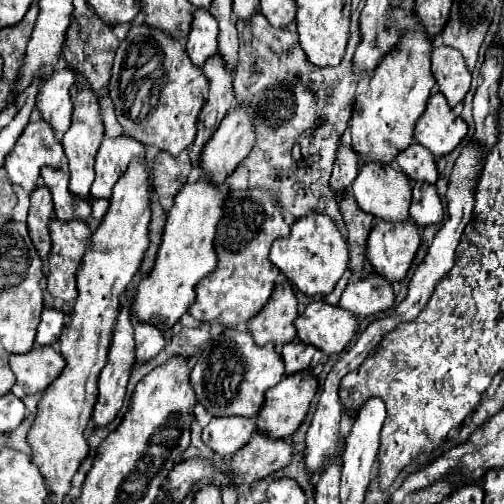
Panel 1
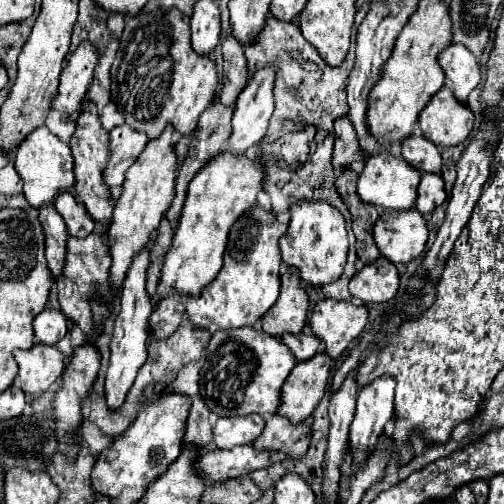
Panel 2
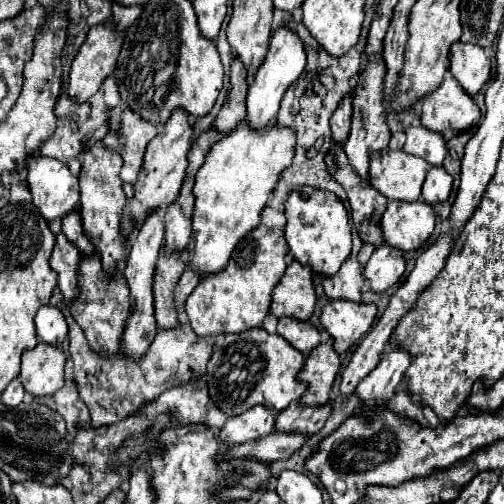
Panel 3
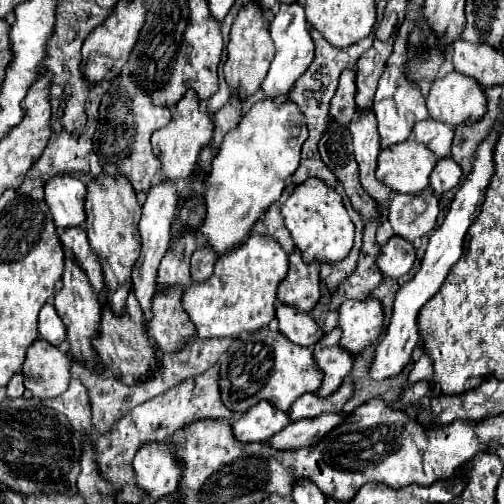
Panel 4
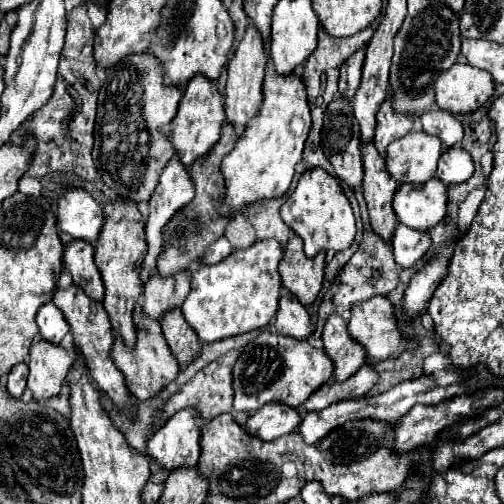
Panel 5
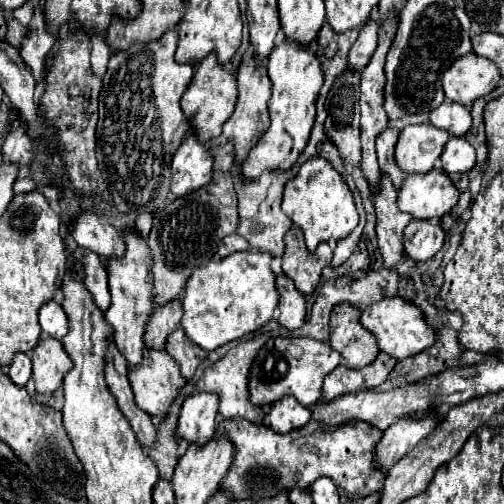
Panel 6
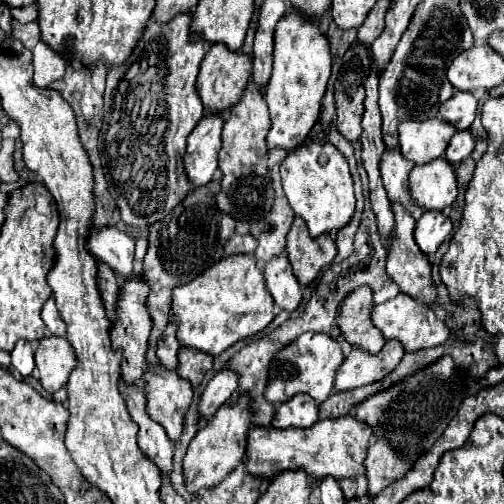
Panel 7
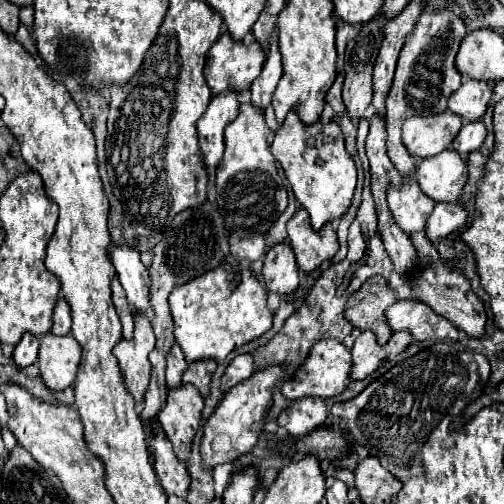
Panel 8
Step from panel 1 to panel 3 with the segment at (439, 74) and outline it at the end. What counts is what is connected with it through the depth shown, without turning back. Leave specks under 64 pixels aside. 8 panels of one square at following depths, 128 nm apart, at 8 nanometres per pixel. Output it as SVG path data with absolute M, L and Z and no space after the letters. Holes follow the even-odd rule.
M454 42L450 52L450 72L462 86L468 96L476 96L478 90L490 82L490 58L484 48L476 48L476 44Z

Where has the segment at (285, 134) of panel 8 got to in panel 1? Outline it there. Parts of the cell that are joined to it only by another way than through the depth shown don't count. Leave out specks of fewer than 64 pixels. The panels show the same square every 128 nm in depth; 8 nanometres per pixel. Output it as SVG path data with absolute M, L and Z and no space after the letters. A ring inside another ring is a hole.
M312 214L304 216L304 220L296 220L288 238L276 240L272 244L270 260L302 294L326 296L334 290L336 282L348 268L348 244L344 244L344 236L338 232L336 224L328 220L328 216Z

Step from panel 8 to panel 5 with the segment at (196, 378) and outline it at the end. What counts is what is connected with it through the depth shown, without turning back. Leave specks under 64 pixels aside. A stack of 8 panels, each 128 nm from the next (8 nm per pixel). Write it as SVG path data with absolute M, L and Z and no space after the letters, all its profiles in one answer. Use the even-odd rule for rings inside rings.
M172 308L160 318L162 334L166 338L168 348L172 350L174 358L178 360L180 368L186 368L188 362L200 352L200 340L192 326L186 322L184 314L180 308Z

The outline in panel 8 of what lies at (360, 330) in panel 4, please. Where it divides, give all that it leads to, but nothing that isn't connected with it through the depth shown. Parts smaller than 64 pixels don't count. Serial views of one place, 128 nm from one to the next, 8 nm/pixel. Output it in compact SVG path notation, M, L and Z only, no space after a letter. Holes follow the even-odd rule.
M396 300L384 312L392 330L408 330L416 342L432 338L458 340L458 328L416 300Z

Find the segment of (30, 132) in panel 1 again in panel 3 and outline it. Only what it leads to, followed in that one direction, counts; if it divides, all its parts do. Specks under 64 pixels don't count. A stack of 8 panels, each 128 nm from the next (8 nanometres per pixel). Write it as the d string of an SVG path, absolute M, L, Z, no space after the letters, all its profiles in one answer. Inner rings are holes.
M38 152L30 154L26 162L32 202L46 220L60 220L64 214L78 208L78 178L64 162Z

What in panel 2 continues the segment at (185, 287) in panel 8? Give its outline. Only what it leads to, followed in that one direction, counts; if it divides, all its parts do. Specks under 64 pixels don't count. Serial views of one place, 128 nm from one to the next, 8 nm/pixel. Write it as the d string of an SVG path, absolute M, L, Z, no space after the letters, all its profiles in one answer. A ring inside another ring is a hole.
M260 206L244 212L232 226L228 234L228 244L224 250L224 266L218 272L216 280L208 284L208 288L198 298L186 300L186 312L190 320L206 328L208 324L216 324L218 328L240 328L252 326L278 298L280 292L280 250L278 240L286 232L286 224L276 220L274 212L268 212Z

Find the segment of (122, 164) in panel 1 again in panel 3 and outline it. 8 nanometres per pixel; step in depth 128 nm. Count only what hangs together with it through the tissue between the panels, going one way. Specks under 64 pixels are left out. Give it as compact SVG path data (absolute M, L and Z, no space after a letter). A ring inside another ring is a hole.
M124 102L108 112L108 122L110 130L102 142L120 152L123 166L119 176L123 182L133 184L140 172L146 146L158 134L158 128L140 120Z

